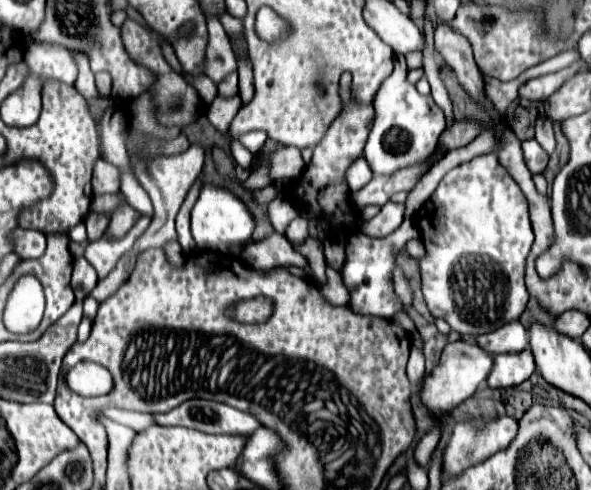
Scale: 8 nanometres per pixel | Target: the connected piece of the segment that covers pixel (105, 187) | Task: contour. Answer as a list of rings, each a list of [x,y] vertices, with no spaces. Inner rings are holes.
[[[98,159],[94,165],[92,173],[92,191],[94,195],[104,195],[104,193],[116,193],[120,190],[120,171],[108,161]]]

